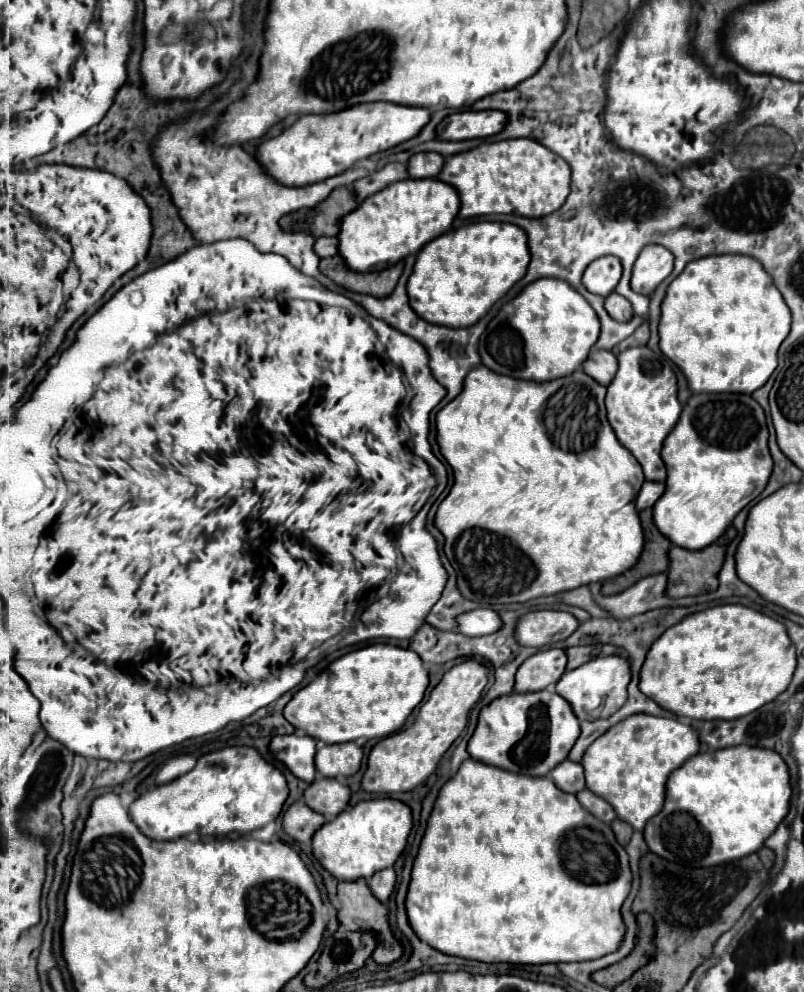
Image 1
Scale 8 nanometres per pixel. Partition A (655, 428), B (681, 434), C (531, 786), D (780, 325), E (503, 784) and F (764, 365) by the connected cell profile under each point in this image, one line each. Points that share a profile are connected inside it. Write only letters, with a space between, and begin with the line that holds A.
A
B
C E
D F

